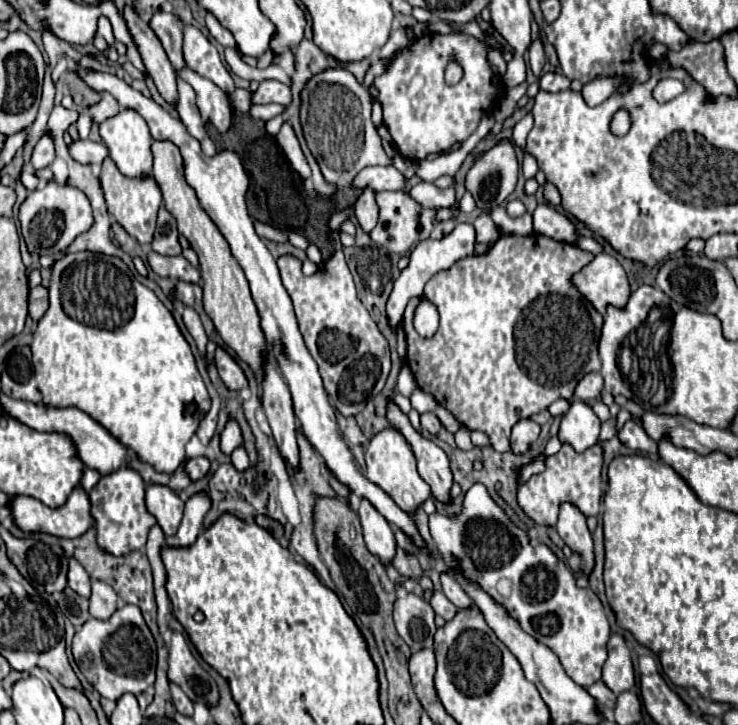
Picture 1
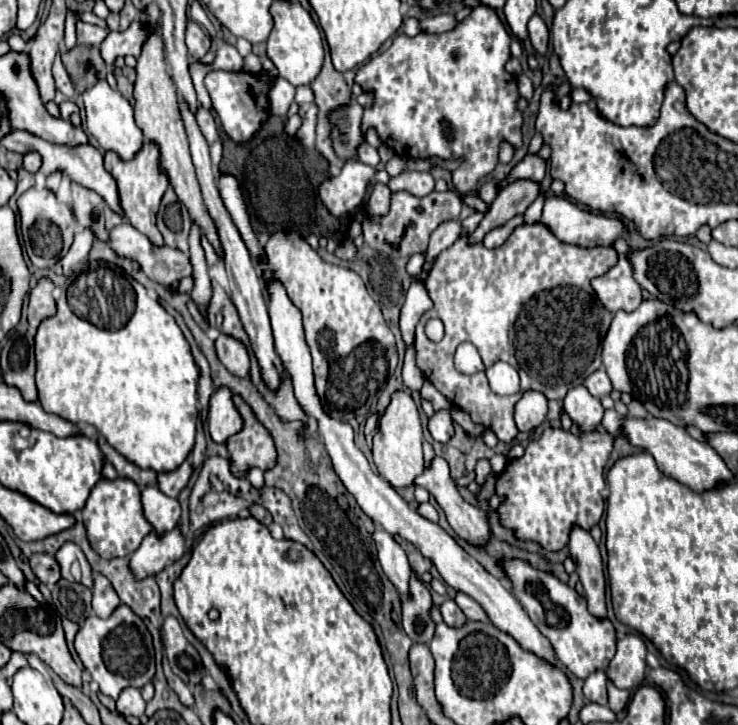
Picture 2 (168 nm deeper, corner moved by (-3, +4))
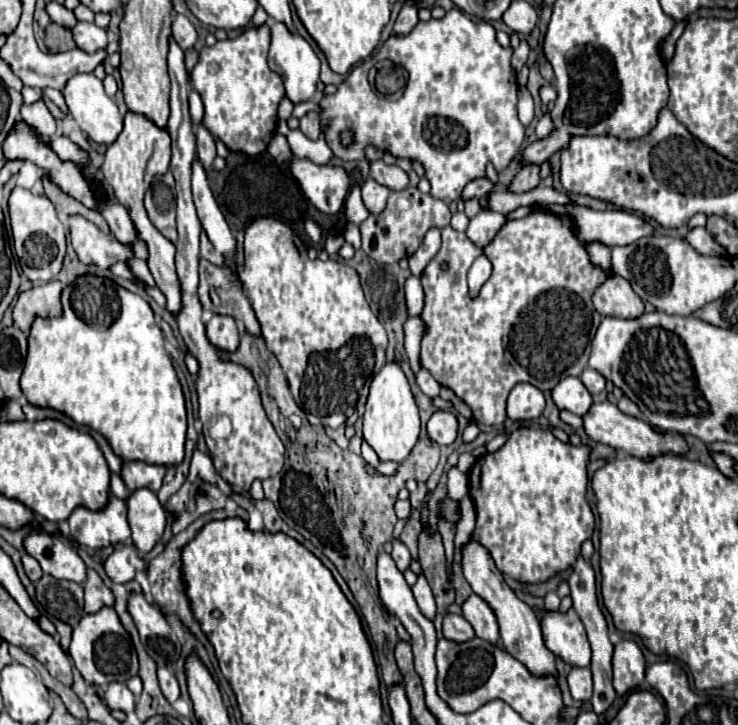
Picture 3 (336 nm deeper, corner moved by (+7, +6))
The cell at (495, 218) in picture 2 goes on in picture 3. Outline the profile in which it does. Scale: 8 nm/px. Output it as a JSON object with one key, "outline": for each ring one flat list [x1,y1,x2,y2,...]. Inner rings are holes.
{"outline":[[524,165,518,175,514,177,510,191,514,193,526,193,530,189,534,189,540,183,540,165]]}

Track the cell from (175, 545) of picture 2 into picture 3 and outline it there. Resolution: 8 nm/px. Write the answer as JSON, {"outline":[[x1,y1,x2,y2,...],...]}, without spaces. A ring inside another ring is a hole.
{"outline":[[120,543,104,561,104,571,114,583,128,583,134,579,136,571,146,571,146,563,138,557,134,545]]}

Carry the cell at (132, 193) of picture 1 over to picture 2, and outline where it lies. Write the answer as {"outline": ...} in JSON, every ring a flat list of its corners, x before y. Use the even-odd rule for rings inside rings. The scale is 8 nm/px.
{"outline":[[144,143,144,149,130,163,122,163,118,155,114,155,112,151,106,151,104,167,116,179,124,217,128,217,128,221,134,227,138,227,138,231,142,231,152,243,162,245,162,235,156,227,156,213,162,201,162,195,168,189,168,179,166,175,162,175,162,171,158,171,158,147,154,147,154,143]]}

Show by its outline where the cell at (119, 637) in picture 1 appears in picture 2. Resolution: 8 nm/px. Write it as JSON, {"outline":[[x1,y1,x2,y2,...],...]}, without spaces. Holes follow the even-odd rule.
{"outline":[[124,603,108,619,90,615,90,619,84,621,76,635,74,649,86,671,98,683,100,691,112,699,118,699,120,691,124,691,126,687,142,689,152,681,156,671,152,635,146,629,144,621]]}

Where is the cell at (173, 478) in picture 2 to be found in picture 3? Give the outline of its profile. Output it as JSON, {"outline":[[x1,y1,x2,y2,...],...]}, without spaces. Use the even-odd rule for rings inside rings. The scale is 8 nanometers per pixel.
{"outline":[[122,461,120,477,128,489,148,487,150,491,158,491,164,479,166,467,162,465,146,465,142,461]]}

